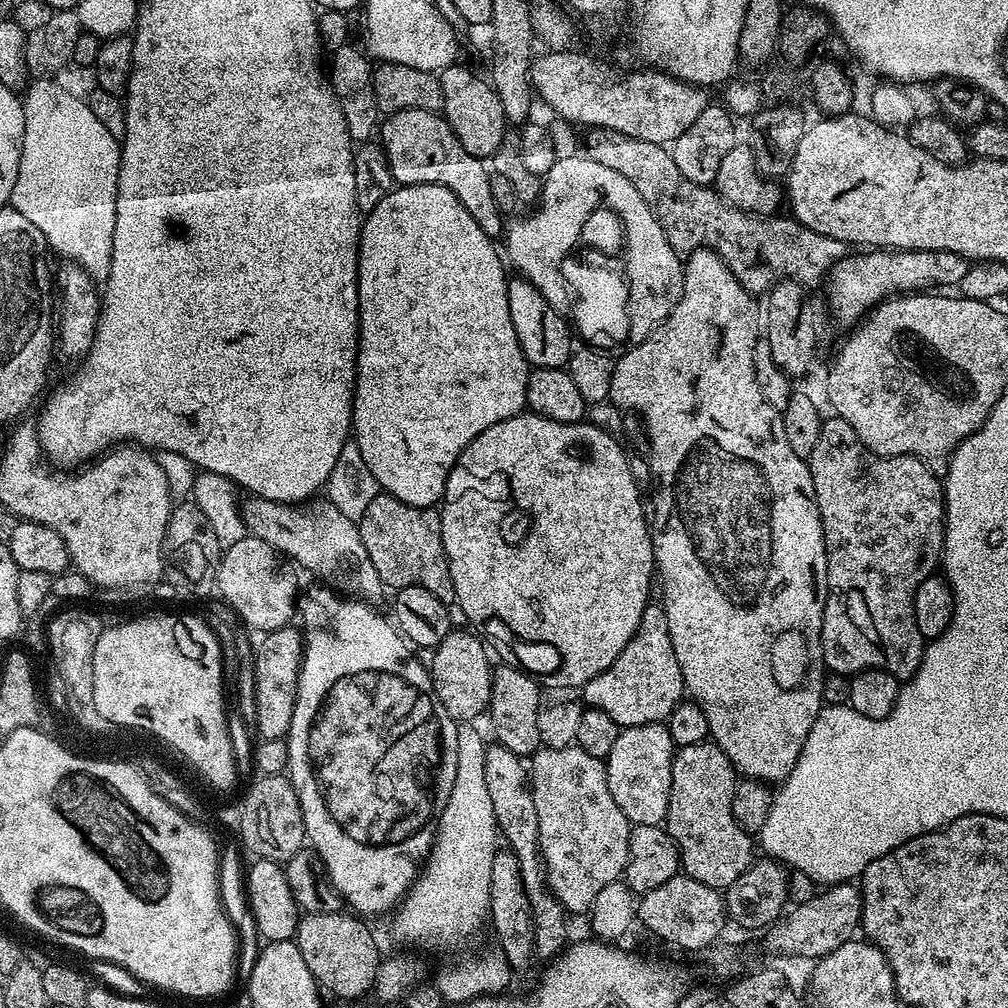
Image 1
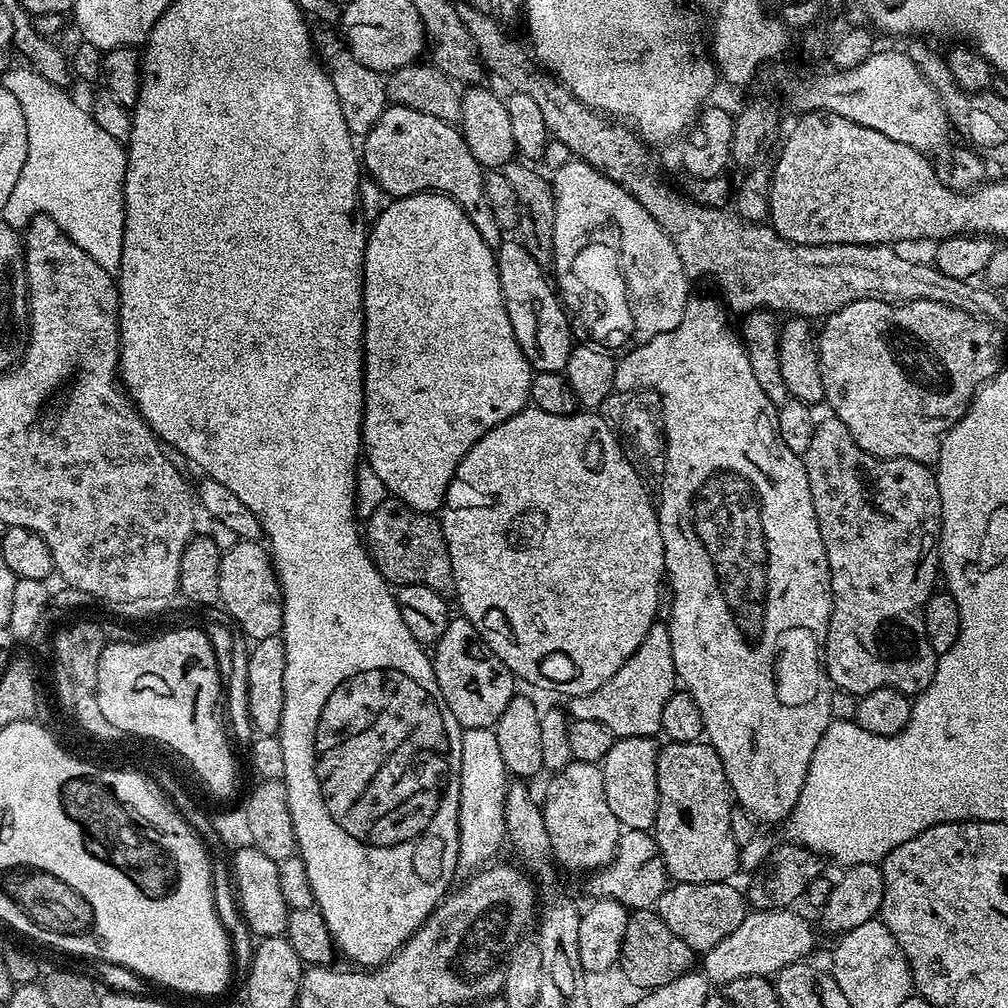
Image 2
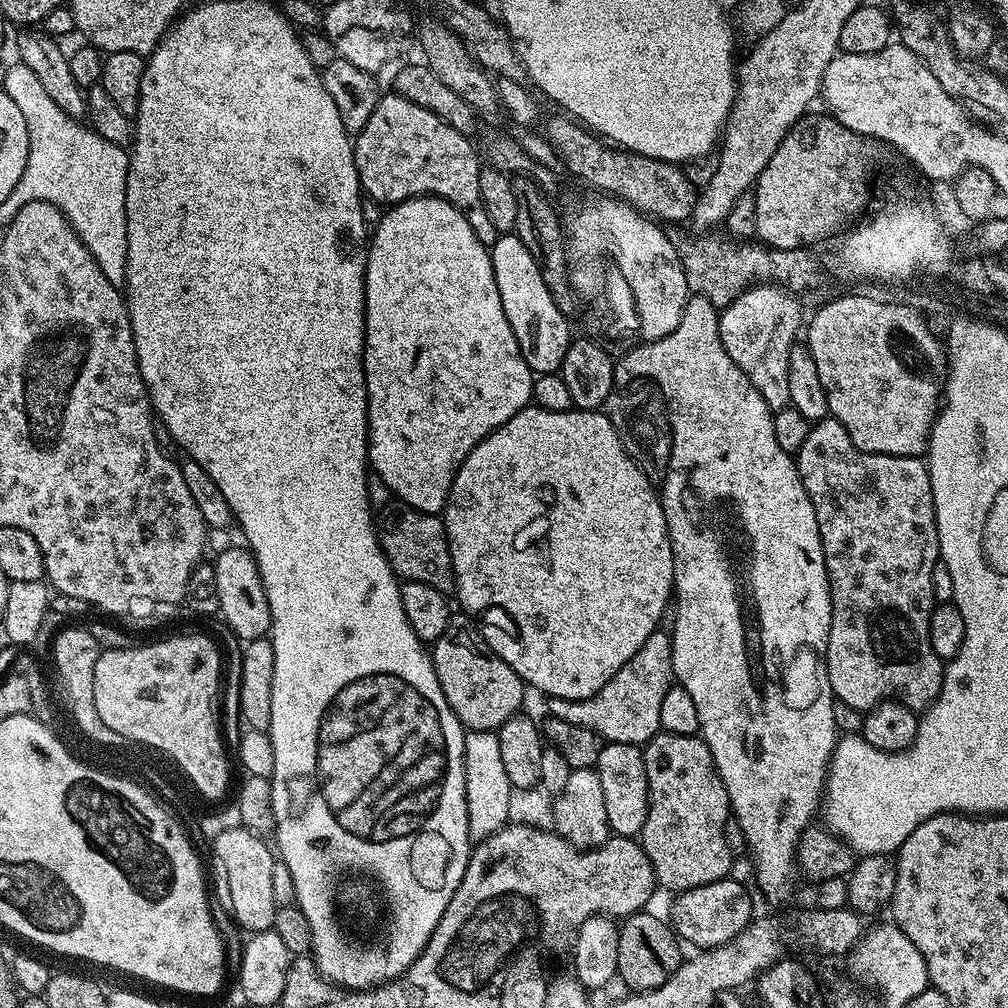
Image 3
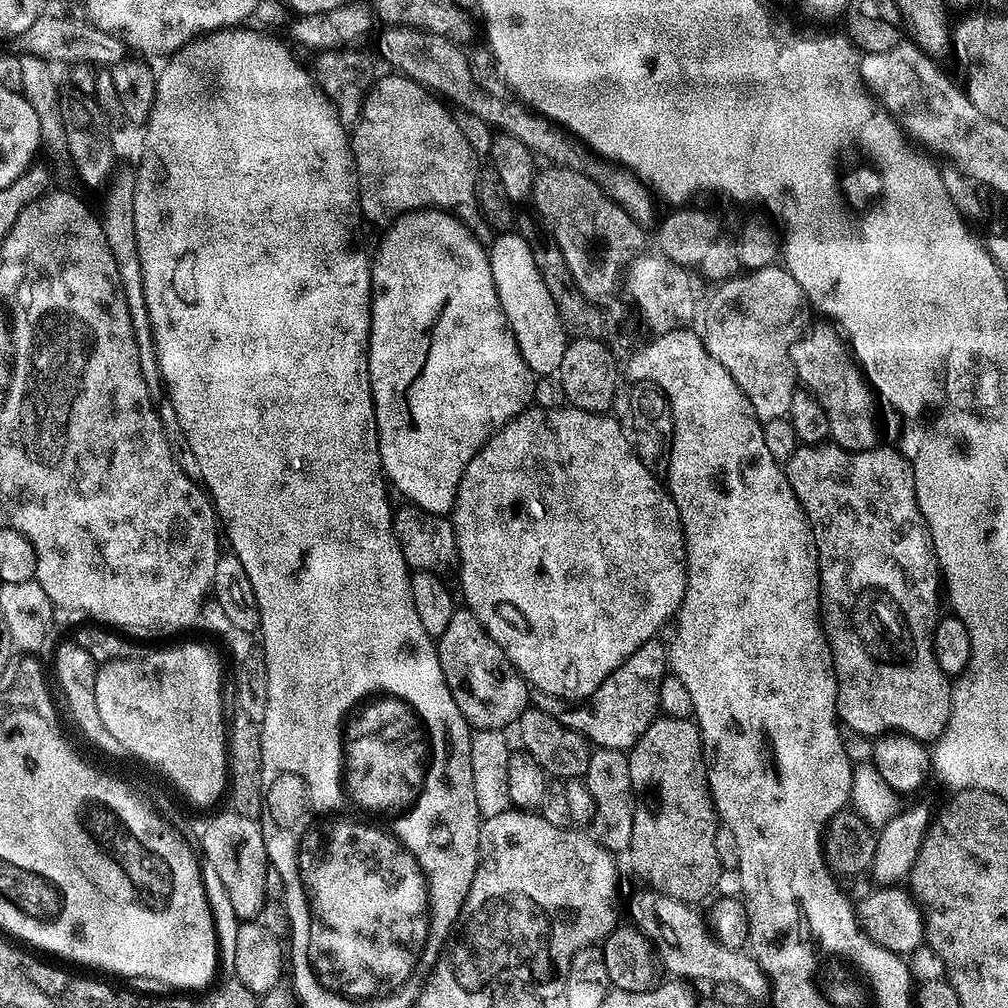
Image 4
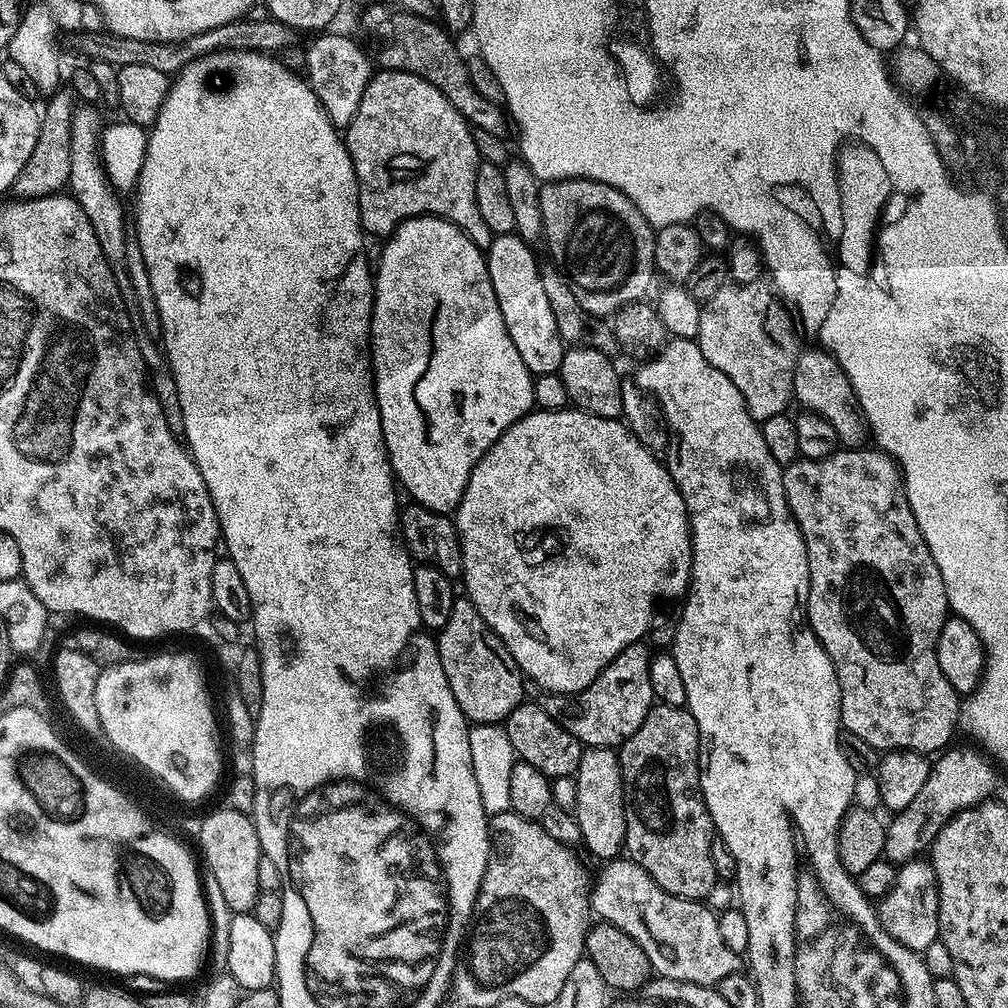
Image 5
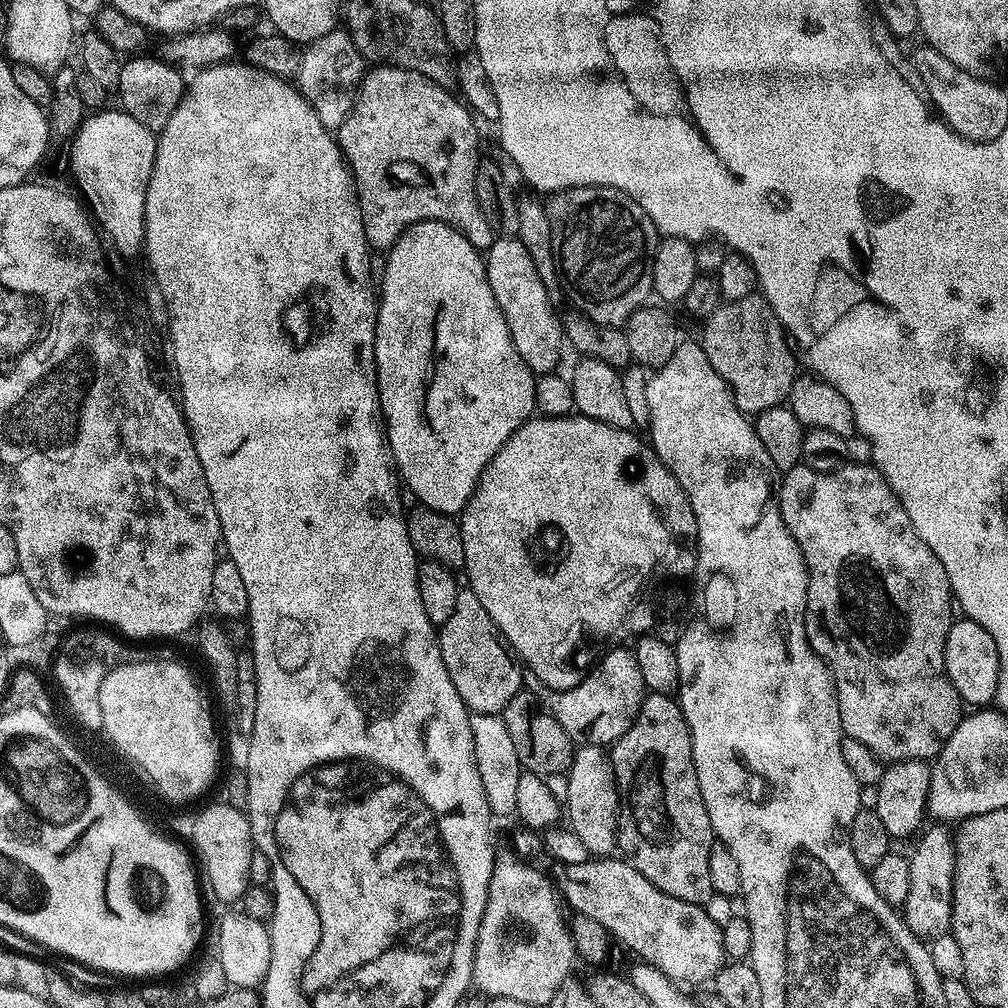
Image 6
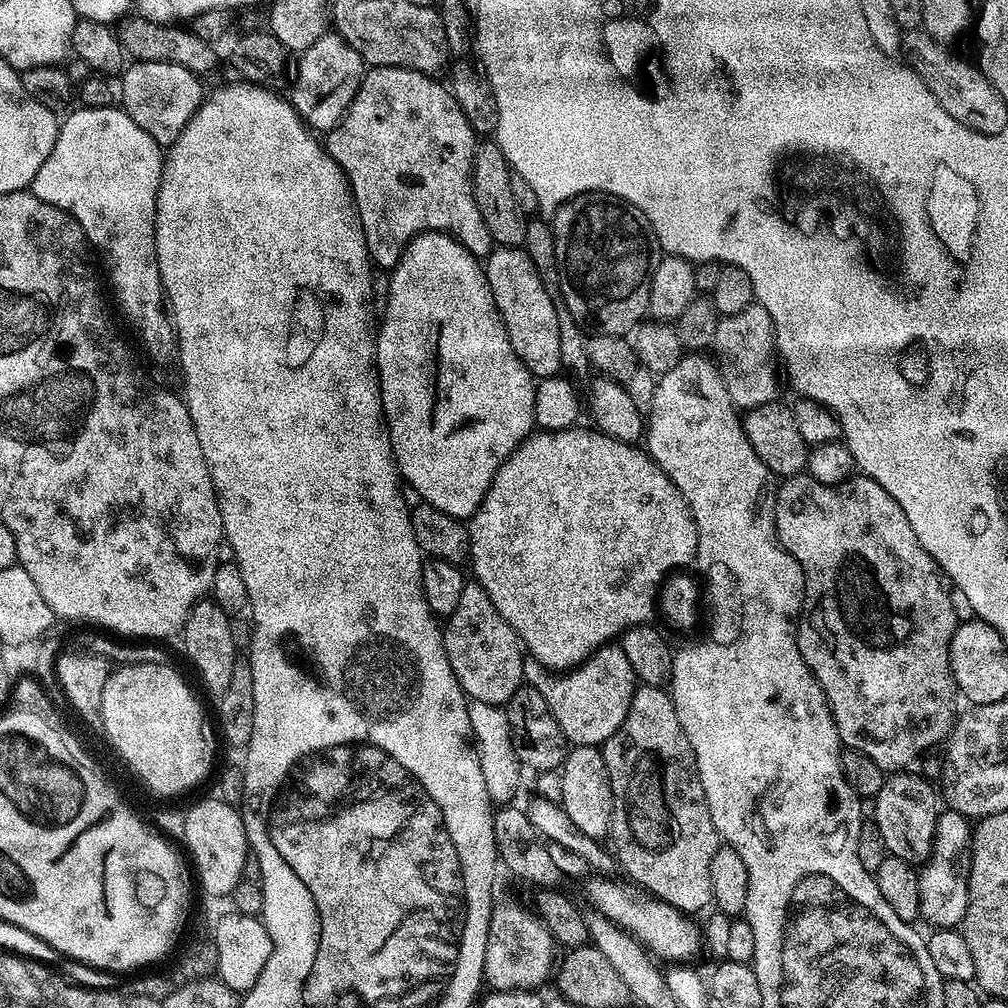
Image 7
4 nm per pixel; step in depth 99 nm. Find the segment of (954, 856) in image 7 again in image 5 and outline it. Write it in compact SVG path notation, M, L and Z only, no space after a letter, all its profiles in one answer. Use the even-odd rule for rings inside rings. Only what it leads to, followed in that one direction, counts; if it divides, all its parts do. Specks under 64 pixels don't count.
M917 858L899 865L896 881L891 890L879 901L878 915L880 925L902 946L912 952L923 953L940 934L938 922L938 890L936 889L936 875L931 863L927 859Z

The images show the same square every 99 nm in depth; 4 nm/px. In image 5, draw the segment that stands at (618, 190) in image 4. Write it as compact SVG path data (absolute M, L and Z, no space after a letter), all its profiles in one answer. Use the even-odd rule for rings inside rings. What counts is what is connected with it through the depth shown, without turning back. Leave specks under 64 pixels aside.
M376 4L364 16L364 32L368 35L369 44L367 47L375 63L384 70L409 72L426 78L430 86L438 86L438 90L442 90L442 94L450 98L454 110L464 115L473 129L480 129L498 137L507 137L510 120L505 109L500 104L490 102L490 98L482 98L482 94L474 90L474 82L470 82L465 57L460 57L460 52L452 41L455 39L437 21L436 25L434 21L427 20L427 15L389 8Z

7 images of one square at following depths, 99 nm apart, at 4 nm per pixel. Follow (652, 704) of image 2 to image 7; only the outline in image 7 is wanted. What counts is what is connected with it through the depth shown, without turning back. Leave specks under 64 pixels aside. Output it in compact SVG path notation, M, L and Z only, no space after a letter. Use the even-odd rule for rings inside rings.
M616 642L605 644L567 674L549 674L538 661L525 659L524 679L527 687L538 690L546 698L550 714L554 714L558 726L562 726L562 734L572 746L605 744L618 726L622 726L638 687L630 661Z

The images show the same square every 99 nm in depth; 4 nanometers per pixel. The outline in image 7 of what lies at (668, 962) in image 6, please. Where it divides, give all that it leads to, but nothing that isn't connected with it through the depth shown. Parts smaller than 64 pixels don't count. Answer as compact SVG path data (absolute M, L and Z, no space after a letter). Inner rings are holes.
M596 874L587 881L589 902L600 911L597 913L603 919L609 920L623 932L630 933L657 961L692 962L700 948L702 952L702 928L699 923L692 921L695 919L691 915L679 912L674 906L662 902L657 896L650 895L631 882L608 879L612 878Z

